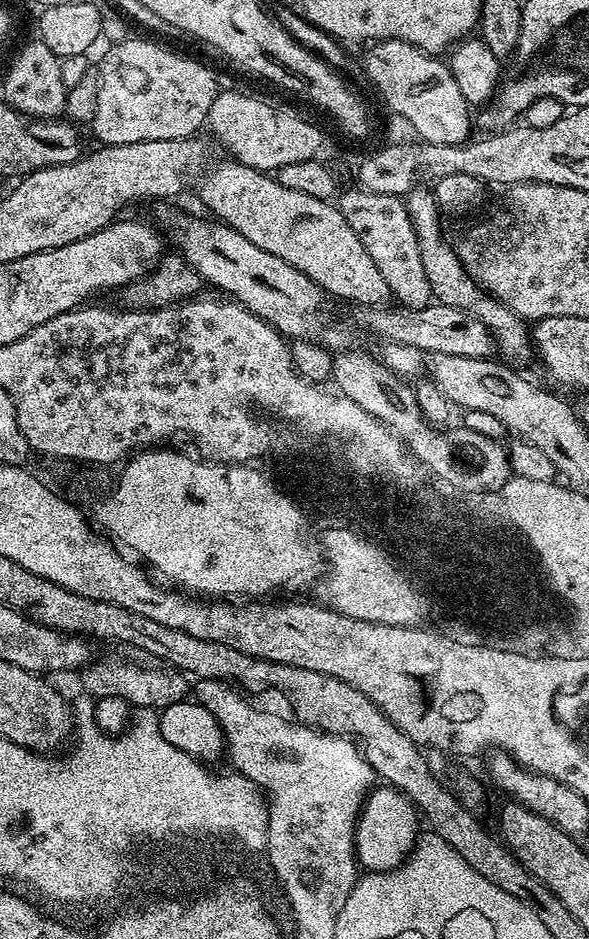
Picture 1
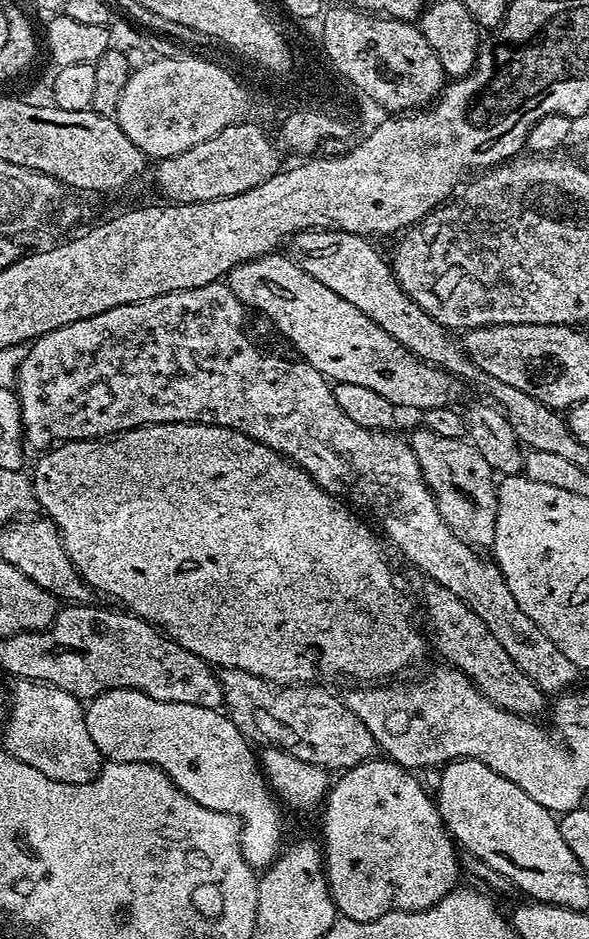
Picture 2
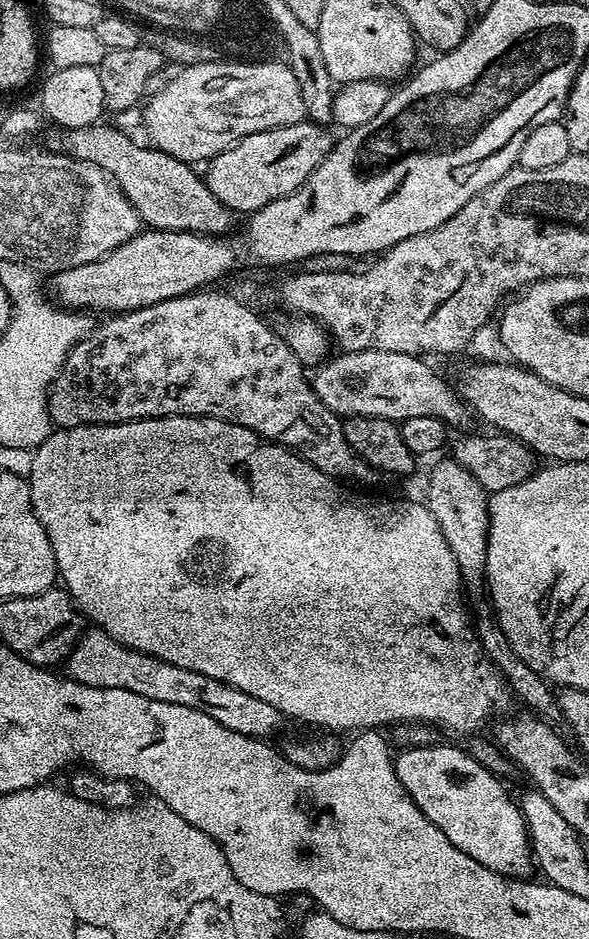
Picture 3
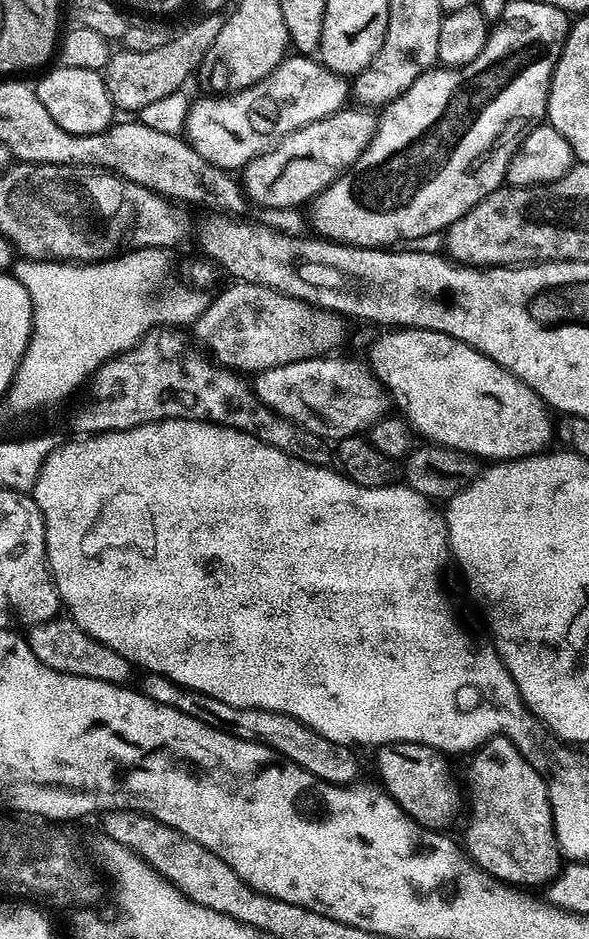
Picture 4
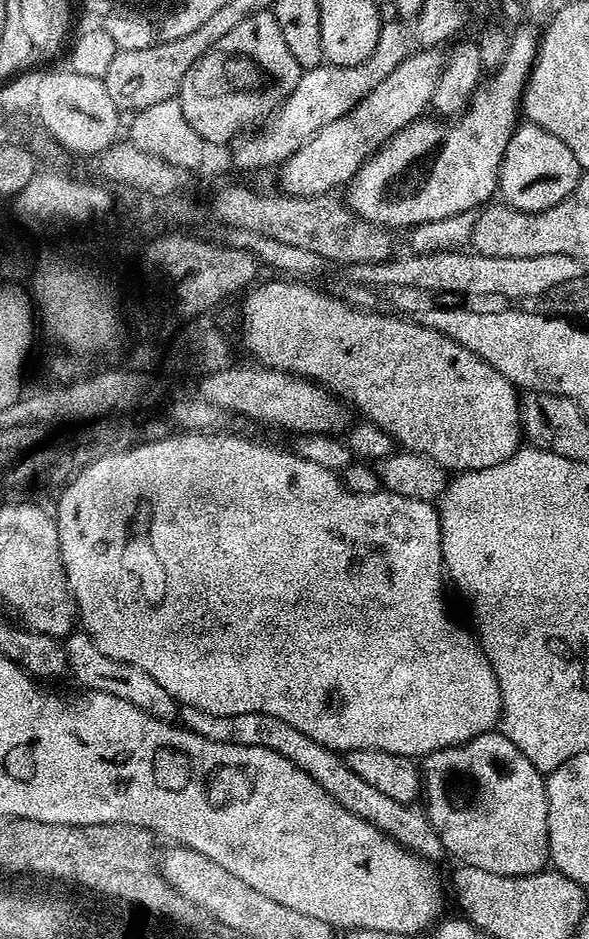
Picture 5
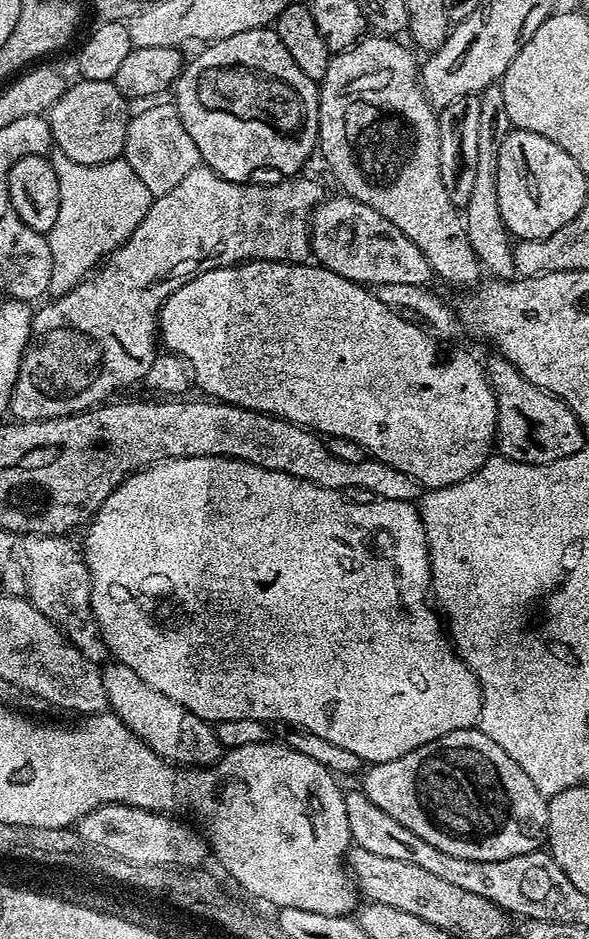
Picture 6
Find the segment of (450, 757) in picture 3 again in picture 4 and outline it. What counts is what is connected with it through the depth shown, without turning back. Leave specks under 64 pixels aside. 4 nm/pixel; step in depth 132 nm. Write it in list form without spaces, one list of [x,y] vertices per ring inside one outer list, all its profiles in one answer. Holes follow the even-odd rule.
[[[398,742],[381,744],[375,749],[379,783],[414,818],[421,828],[448,830],[456,820],[456,776],[448,765],[449,757],[425,744]]]

